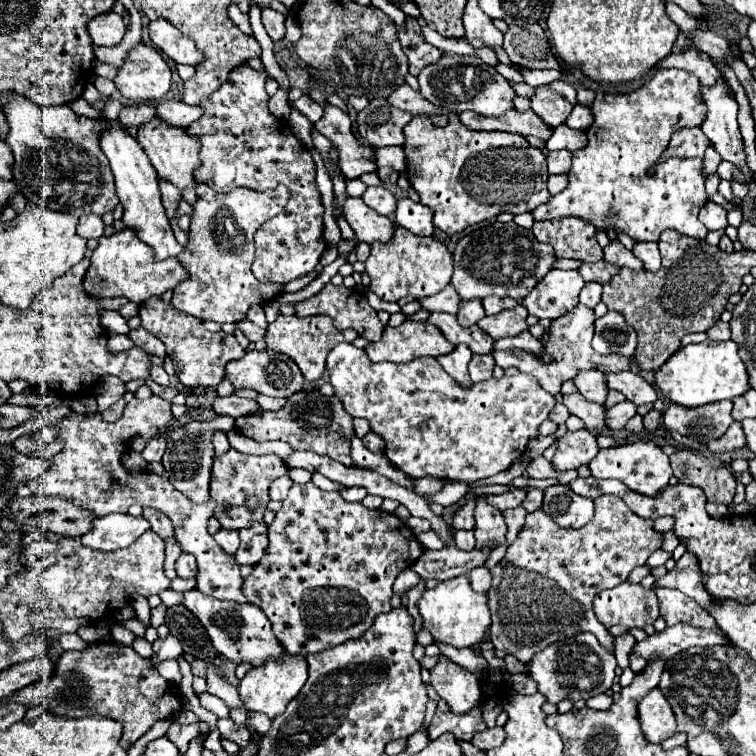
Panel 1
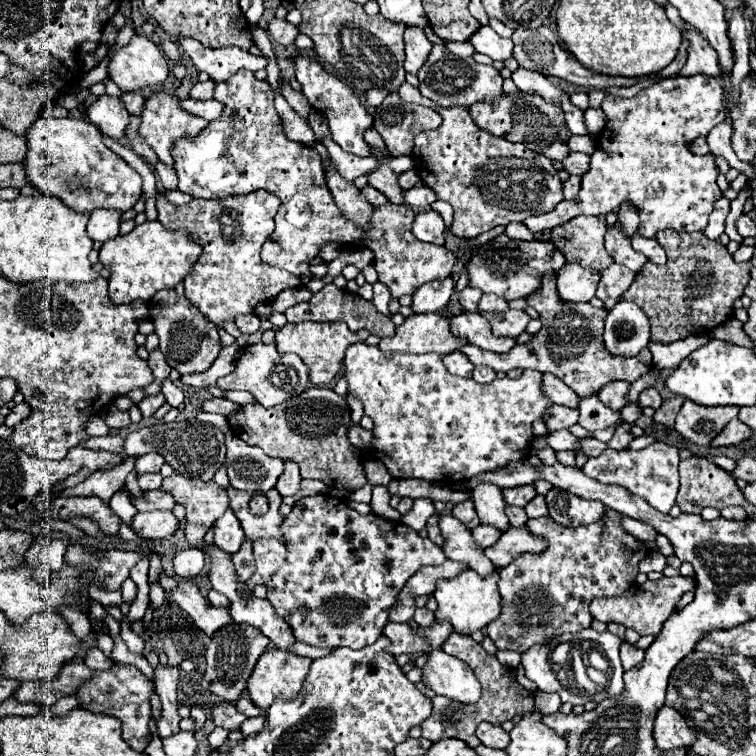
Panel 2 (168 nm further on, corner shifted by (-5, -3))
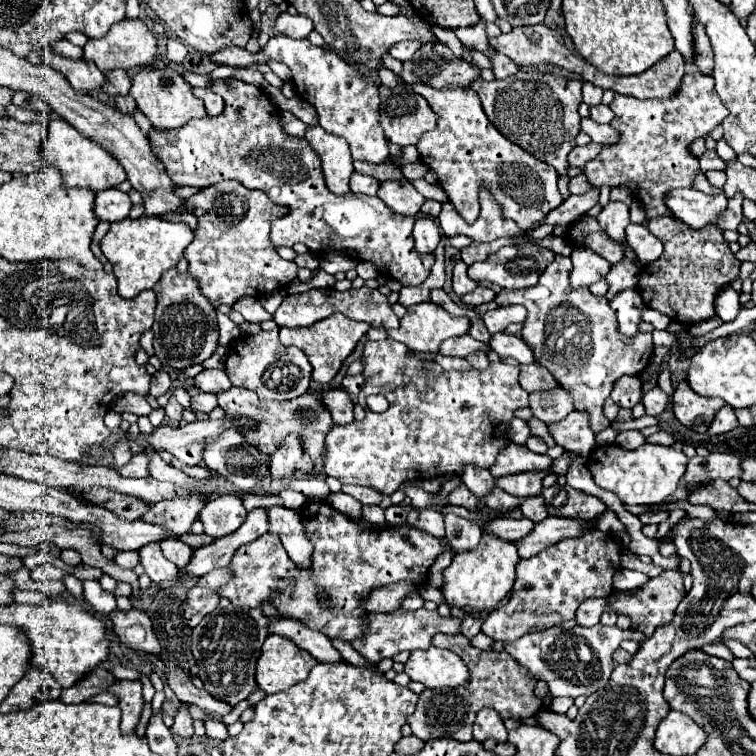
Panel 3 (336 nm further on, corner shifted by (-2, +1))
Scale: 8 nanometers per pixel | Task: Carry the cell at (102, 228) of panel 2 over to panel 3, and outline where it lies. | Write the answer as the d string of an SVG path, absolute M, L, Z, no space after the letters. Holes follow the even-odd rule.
M101 190L95 198L95 216L105 222L117 222L129 216L131 200L125 192L119 190Z

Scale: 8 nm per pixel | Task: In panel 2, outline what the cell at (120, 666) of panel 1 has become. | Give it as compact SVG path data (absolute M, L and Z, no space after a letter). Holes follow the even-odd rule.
M114 664L108 670L94 670L92 678L82 682L76 690L76 700L80 702L80 708L96 712L96 714L110 714L122 720L124 734L122 738L128 742L128 746L136 752L144 752L148 746L152 732L150 732L150 698L154 694L154 684L136 668L130 664Z

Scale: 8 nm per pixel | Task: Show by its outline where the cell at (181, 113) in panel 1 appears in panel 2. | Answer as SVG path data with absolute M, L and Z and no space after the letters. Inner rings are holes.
M186 98L186 100L182 100L182 104L180 104L186 112L190 112L192 116L200 116L200 118L204 118L204 120L214 120L214 118L218 118L220 116L220 112L222 112L222 104L220 102L216 102L216 100L206 100L206 102L196 102L196 100L192 100L192 98Z

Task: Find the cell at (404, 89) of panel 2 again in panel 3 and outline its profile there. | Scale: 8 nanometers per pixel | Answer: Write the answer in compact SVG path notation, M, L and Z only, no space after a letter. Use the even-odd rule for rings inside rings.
M413 84L413 90L425 96L433 112L437 112L439 116L435 130L421 136L417 144L419 158L439 176L441 188L467 224L473 224L479 218L481 184L485 184L495 196L503 210L503 216L517 222L517 226L525 232L531 232L533 228L541 226L545 216L563 202L563 196L557 188L557 172L553 172L549 164L537 160L523 148L513 146L489 122L477 92L461 86L435 90L427 84Z

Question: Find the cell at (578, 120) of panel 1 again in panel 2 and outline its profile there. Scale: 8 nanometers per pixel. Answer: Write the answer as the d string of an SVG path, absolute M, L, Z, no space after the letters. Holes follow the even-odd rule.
M588 108L584 112L584 124L590 134L598 134L606 124L606 116L604 116L602 108Z

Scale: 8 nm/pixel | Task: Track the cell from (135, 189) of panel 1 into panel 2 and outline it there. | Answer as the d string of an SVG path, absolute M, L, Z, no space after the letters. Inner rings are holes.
M108 94L100 96L100 100L88 106L88 118L104 136L112 138L114 142L120 142L124 138L130 124L130 114L126 112L122 100Z

